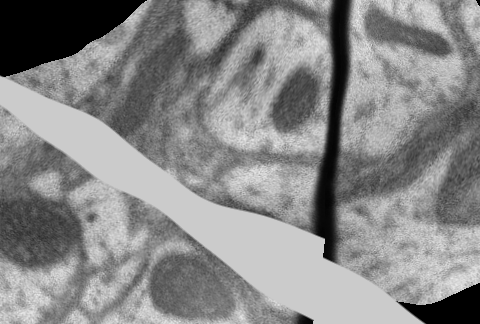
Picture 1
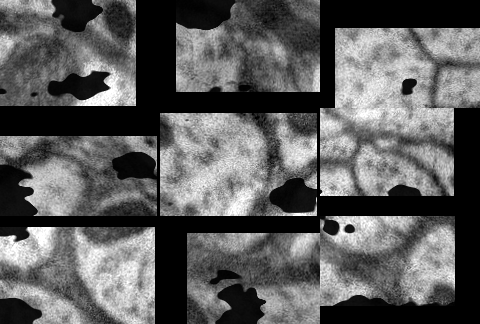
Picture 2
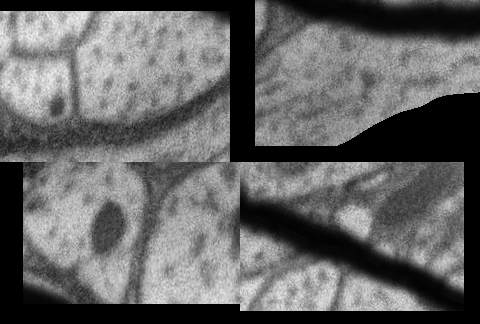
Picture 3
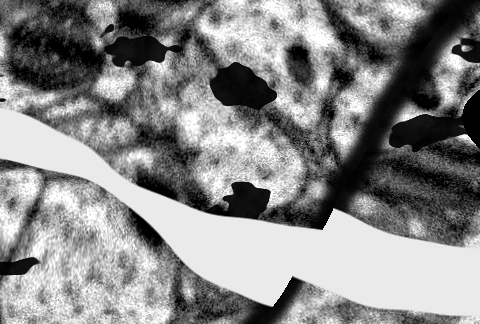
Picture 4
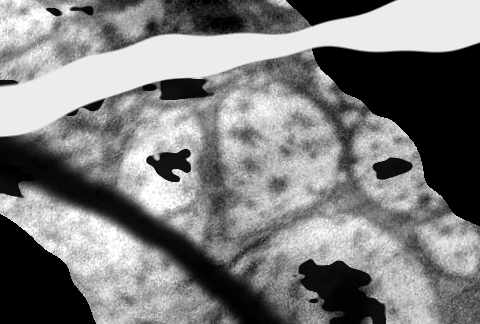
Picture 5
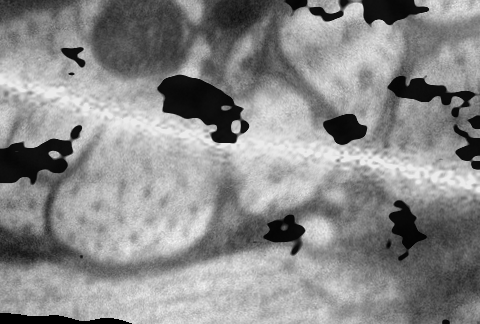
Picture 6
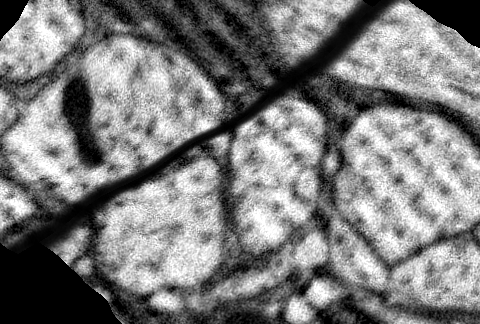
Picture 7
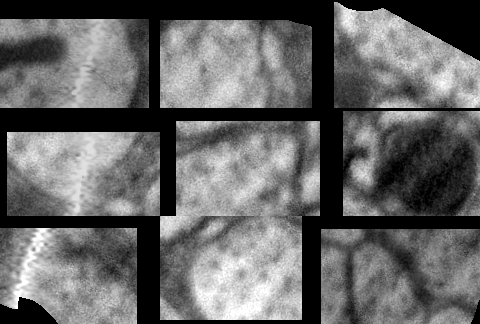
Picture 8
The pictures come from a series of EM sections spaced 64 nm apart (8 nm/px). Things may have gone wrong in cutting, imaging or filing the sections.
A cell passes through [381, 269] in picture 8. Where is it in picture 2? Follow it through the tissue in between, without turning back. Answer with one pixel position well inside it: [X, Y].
[457, 41]

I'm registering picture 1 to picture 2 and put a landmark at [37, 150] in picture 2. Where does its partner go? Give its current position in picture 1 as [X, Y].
[227, 152]

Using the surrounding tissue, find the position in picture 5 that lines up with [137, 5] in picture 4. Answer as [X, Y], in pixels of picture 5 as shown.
[203, 1]

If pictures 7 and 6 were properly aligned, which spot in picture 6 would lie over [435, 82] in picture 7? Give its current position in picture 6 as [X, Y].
[145, 289]

